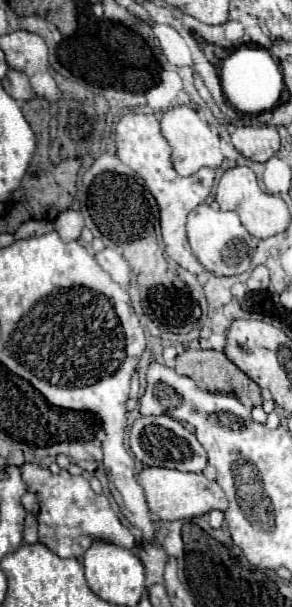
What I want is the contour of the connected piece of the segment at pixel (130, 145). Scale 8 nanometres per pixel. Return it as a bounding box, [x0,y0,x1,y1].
[116,110,214,276]

